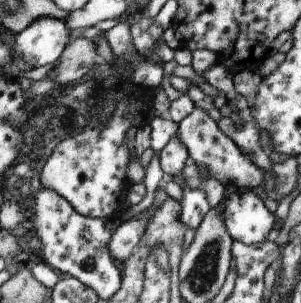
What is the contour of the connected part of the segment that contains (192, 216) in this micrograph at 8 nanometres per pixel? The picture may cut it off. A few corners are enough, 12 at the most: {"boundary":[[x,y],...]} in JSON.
{"boundary":[[181,175],[166,179],[183,188],[181,216],[196,231],[212,209],[201,187],[189,188]]}

